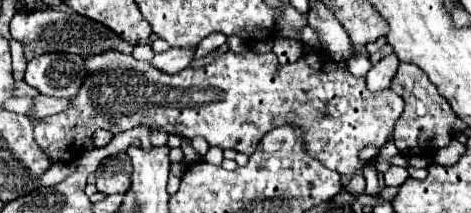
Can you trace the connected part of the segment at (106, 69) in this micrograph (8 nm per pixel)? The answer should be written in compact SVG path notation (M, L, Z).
M117 50L89 56L85 66L89 70L89 76L85 78L81 90L71 98L69 110L43 118L35 126L35 140L53 162L71 162L65 160L65 154L81 152L83 140L91 136L97 128L105 128L113 134L119 134L139 124L147 124L151 130L163 130L167 134L179 134L185 138L201 136L209 142L209 146L217 146L221 150L233 148L237 152L251 156L253 150L259 146L261 138L269 130L283 124L297 124L303 128L307 150L319 162L323 162L323 166L339 174L353 176L367 164L359 160L359 152L367 146L383 148L391 140L395 122L403 112L403 98L395 94L391 88L373 94L367 90L363 76L353 76L347 68L341 68L339 62L335 62L329 54L315 50L305 52L297 62L285 66L279 66L277 56L273 52L225 52L205 68L185 68L173 76L155 70L149 62L139 62L133 56L127 56Z

